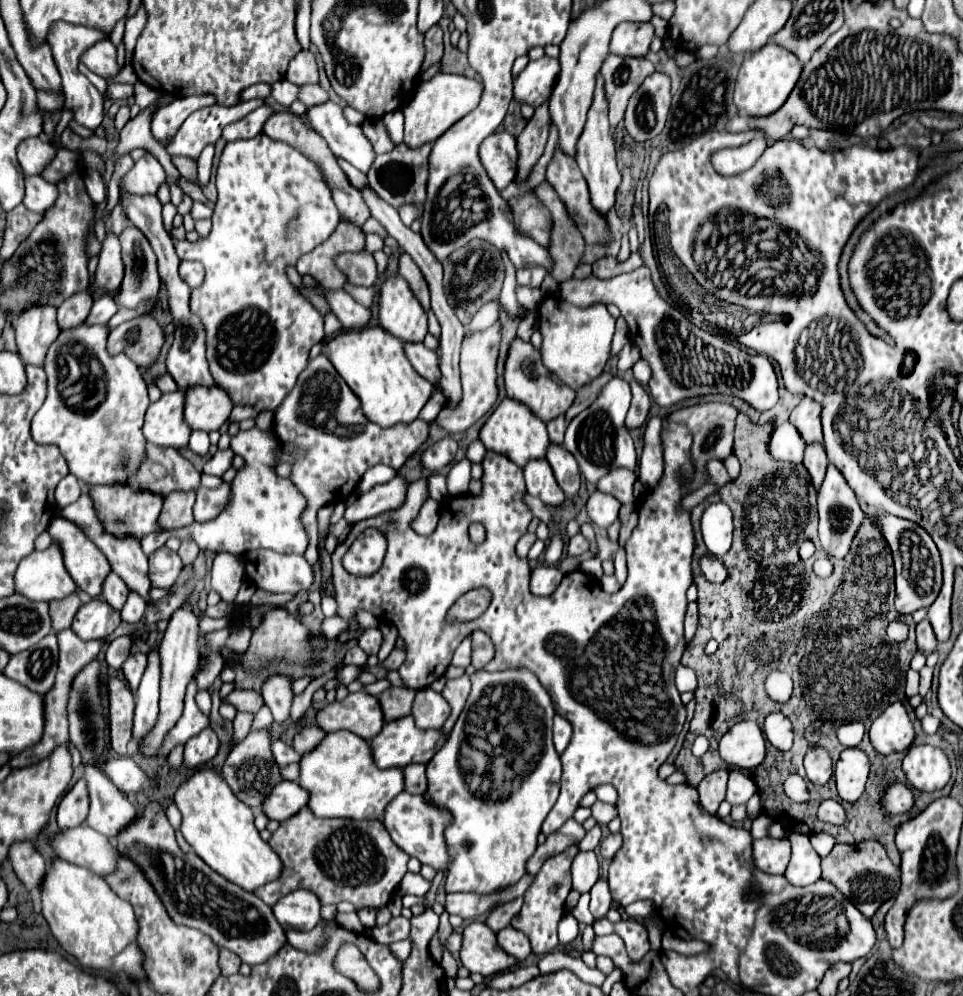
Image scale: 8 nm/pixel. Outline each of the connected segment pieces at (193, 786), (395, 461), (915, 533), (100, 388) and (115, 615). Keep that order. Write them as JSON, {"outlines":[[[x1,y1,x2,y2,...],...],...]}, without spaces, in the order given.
{"outlines":[[[199,768,177,788,175,804,183,816,179,828,183,838,191,844,193,852,201,856,201,860,209,864,217,874,245,890,255,890,279,876,279,856,267,842,259,838,251,808,241,804,221,774,211,768]],[[319,354,309,362,309,366,299,374,291,396,279,406,279,412,275,412,275,432,283,444,293,442,299,446,291,482,307,498,303,524,307,524,309,548,303,556,311,566,317,564,317,510,325,504,345,502,357,488,361,476,375,464,387,464,399,470,429,438,429,426,431,424,425,420,415,420,411,424,379,428,365,418,359,398,335,372,325,354]],[[883,514,881,518,869,516,873,524,877,524,891,548,893,562,895,562,895,586,897,586,897,598,895,608,899,614,913,614,919,608,927,608,933,604,941,590,941,558,937,552,935,542,931,536,919,526,909,520]],[[81,324,69,330,61,330,57,340,49,346,43,370,47,372,47,400,35,414,31,424,31,434,35,442,47,444,57,442,61,454,65,456,69,472,91,486,125,482,139,460,143,460,143,416,149,408,147,384,141,376,139,366,125,354,111,356,107,352,107,324]],[[91,600,83,604,71,624,71,630,81,640,103,640,121,624,119,612,115,612,103,600]]]}

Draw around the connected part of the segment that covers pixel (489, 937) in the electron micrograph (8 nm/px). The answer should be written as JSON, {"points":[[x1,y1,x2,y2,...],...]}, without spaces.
{"points":[[471,922,463,930,463,946,461,946,461,964,469,972,479,972,485,978,495,976,507,968,511,968,517,960,507,956,503,948,497,944,495,932,485,922]]}

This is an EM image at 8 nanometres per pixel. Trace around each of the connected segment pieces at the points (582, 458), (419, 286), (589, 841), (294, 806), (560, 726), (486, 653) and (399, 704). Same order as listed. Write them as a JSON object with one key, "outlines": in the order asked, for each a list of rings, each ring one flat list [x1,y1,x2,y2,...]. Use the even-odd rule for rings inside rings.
{"outlines":[[[613,378,595,404,581,412,571,424,567,426,567,436,565,436,565,448,577,458,581,474,587,478,587,482,597,484,601,476,605,476,611,468,635,468,637,466,637,456,635,456,635,446,629,436,629,430,625,428,625,414,631,406,631,390,629,384,621,378]],[[405,252,401,254,399,258,399,274,407,280,409,288,413,290,413,294,417,296,417,300,421,302,421,306,425,310,431,310,431,304,429,304,429,288,427,288,427,280,423,278,419,266,413,262,411,256,407,256]],[[595,826,595,828,589,830,589,832,585,834,585,838,579,842,579,848,581,848,581,850,595,850,597,844,599,844,599,840,601,840,601,828]],[[281,780,271,790,271,794,263,800,261,812,269,820,283,822,283,820,291,818,293,814,297,814,305,804,307,804,307,792,303,792,303,788,299,788,297,782]],[[555,716,555,724,553,724,553,744,555,744,557,754,561,754,567,748,569,740,571,740,571,724,565,718]],[[475,630,473,632,473,666,477,670,481,670,493,656,493,642,491,638,481,632,481,630]],[[389,688,379,694,379,704,383,710,383,720,391,722,411,714,411,700,415,698,413,690,407,688]]]}

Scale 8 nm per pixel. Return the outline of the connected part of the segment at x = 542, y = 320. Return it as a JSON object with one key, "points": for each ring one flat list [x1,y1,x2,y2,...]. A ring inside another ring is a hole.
{"points":[[549,296,543,298,537,314,539,314,539,332,543,336,543,344,539,352,545,368,557,374,557,378,563,380,563,384,567,384,575,392,581,386,589,384,591,380,599,378,607,364,611,338,615,334,615,318,607,312,605,304,591,304,587,308,579,308,563,298],[547,320,549,320,549,328,547,328]]}

